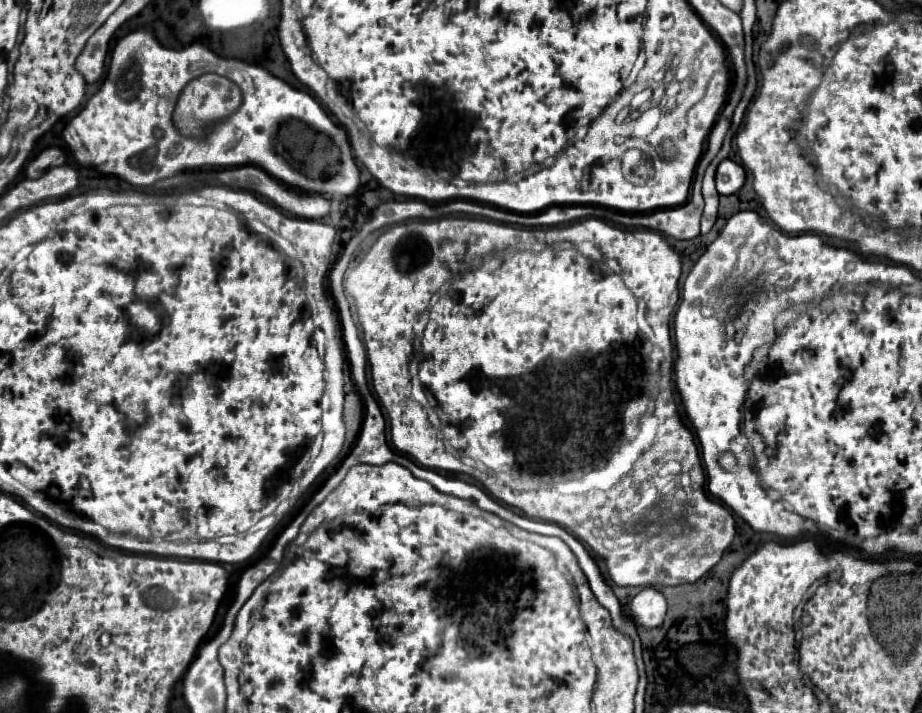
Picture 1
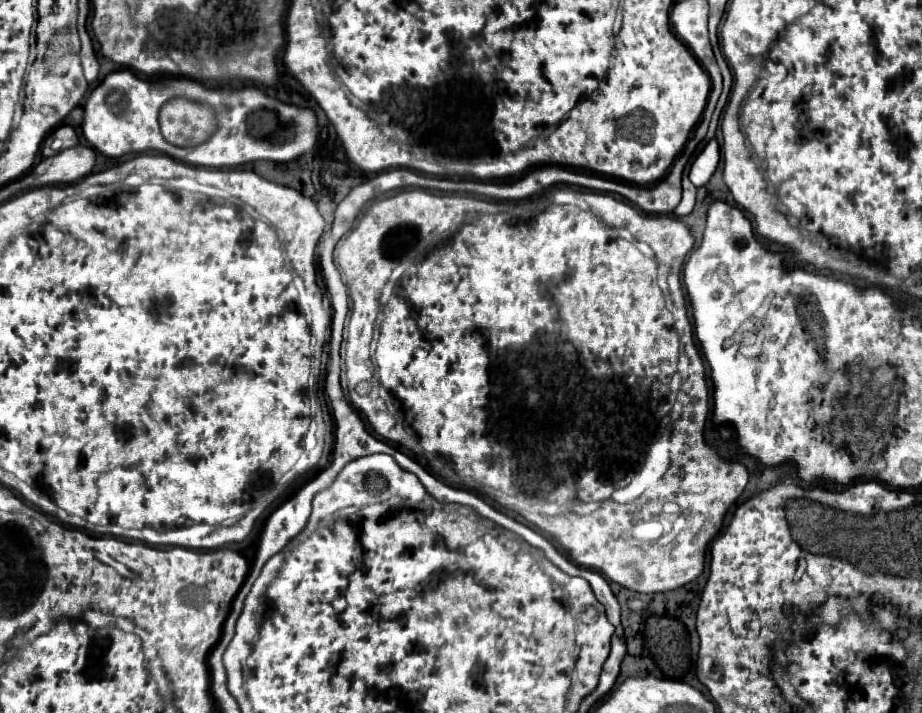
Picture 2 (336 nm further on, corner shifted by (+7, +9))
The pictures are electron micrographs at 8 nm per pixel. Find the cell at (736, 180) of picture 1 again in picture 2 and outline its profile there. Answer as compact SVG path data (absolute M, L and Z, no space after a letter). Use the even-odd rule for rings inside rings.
M710 140L690 168L690 182L694 186L706 186L710 182L710 178L714 176L714 172L718 168L718 162L720 162L718 142Z

